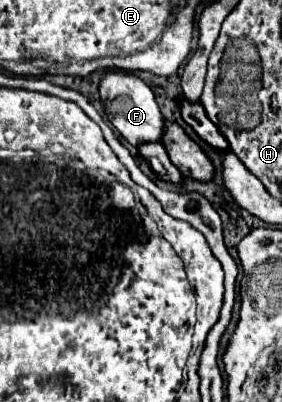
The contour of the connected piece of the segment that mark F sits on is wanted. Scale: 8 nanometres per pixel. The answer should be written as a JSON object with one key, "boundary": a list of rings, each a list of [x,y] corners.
{"boundary":[[[106,71],[100,79],[98,91],[100,91],[100,101],[104,105],[108,121],[118,129],[118,133],[128,143],[140,145],[148,141],[160,141],[164,117],[154,101],[152,89],[140,77],[126,71]]]}

